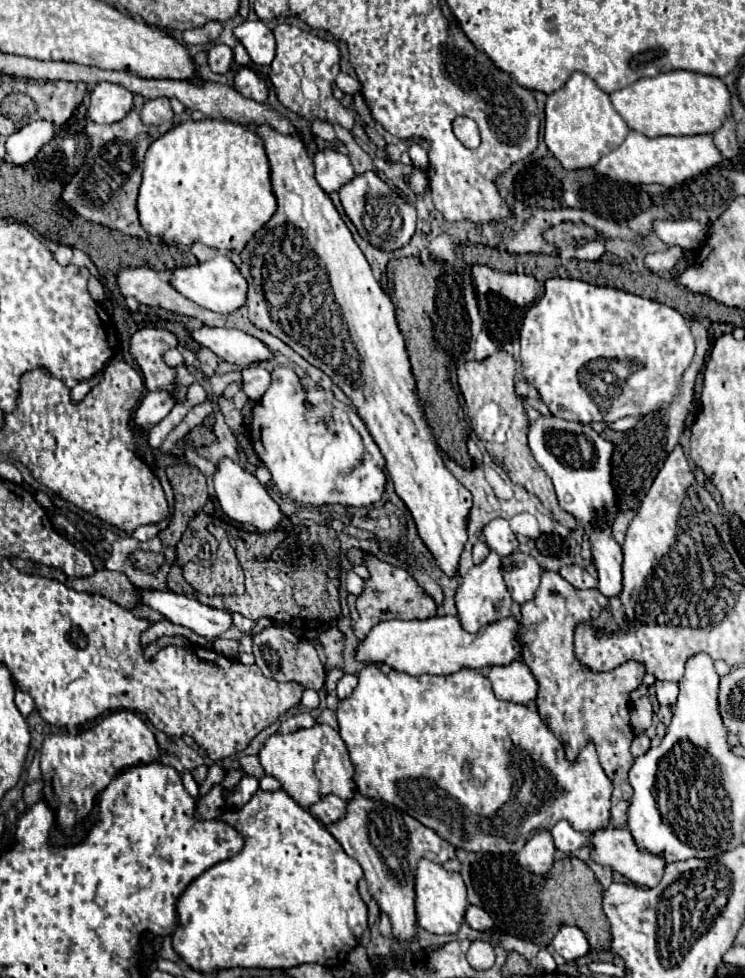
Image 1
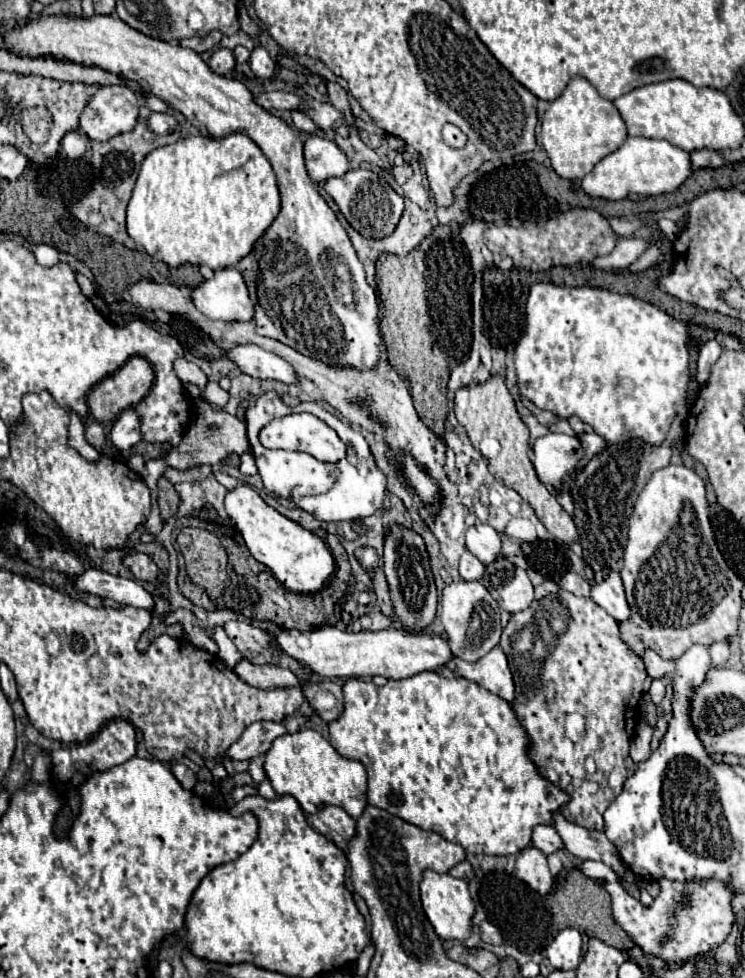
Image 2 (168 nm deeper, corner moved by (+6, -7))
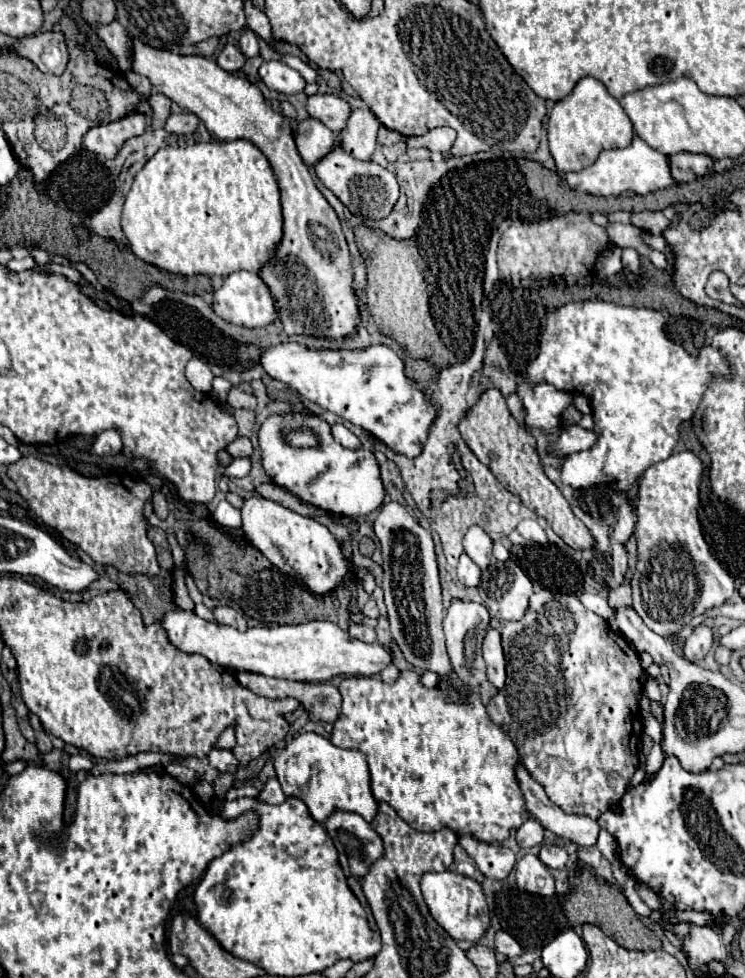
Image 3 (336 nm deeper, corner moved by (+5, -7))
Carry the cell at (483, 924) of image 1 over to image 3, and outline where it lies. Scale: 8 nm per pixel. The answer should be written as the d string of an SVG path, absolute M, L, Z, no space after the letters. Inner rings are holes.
M497 932L495 936L495 946L497 946L497 952L505 954L507 958L515 958L515 956L521 956L523 954L523 948L519 946L519 942L515 938L511 938L507 932Z

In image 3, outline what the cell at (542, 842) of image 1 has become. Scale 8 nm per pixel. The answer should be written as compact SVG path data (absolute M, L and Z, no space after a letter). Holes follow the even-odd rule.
M525 854L517 862L515 878L519 890L539 896L551 896L555 892L555 882L549 868L535 854Z

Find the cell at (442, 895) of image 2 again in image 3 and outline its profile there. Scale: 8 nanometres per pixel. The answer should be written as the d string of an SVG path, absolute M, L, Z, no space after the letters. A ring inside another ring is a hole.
M445 870L445 872L425 874L421 880L421 890L423 890L423 898L425 898L425 904L429 906L431 916L437 920L441 928L445 928L445 932L453 940L477 942L479 938L483 938L483 934L489 928L491 918L489 918L489 906L485 900L485 892L479 882L463 874Z

